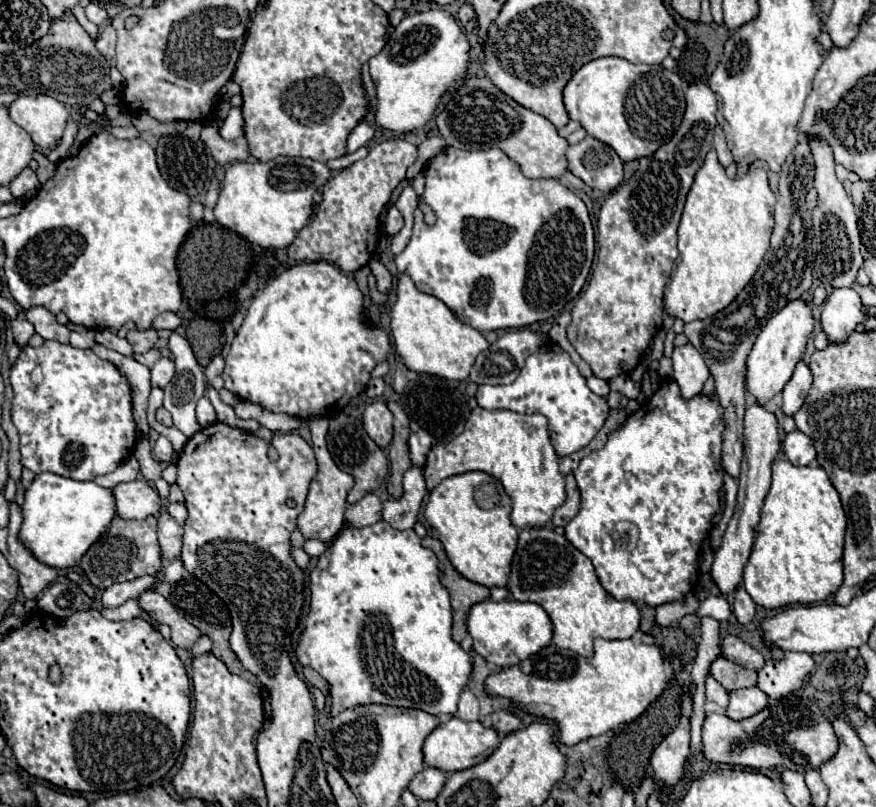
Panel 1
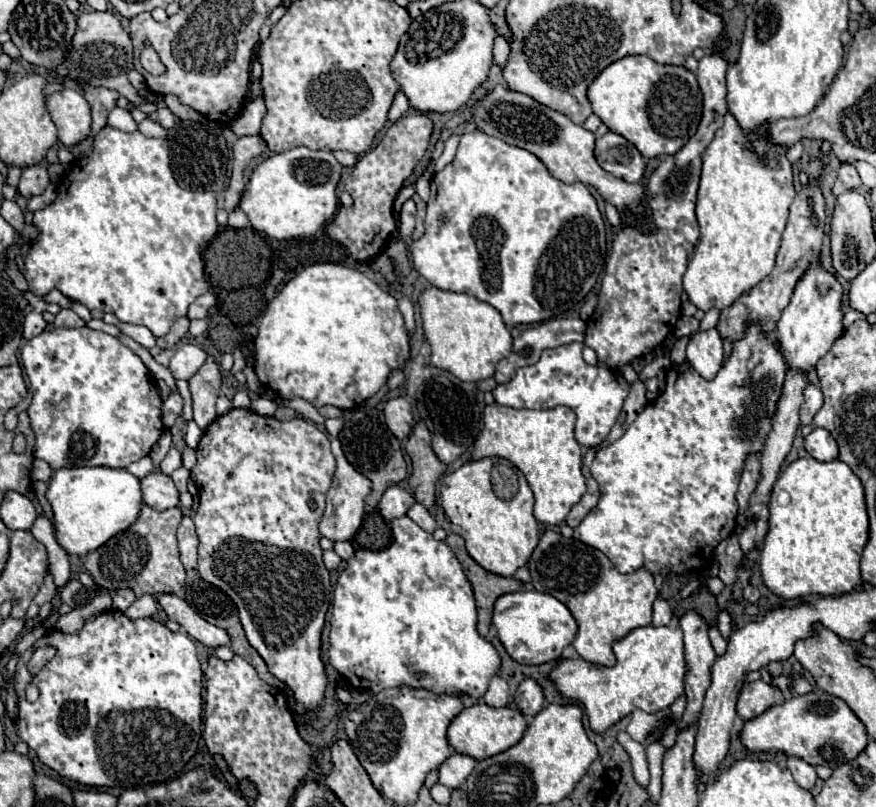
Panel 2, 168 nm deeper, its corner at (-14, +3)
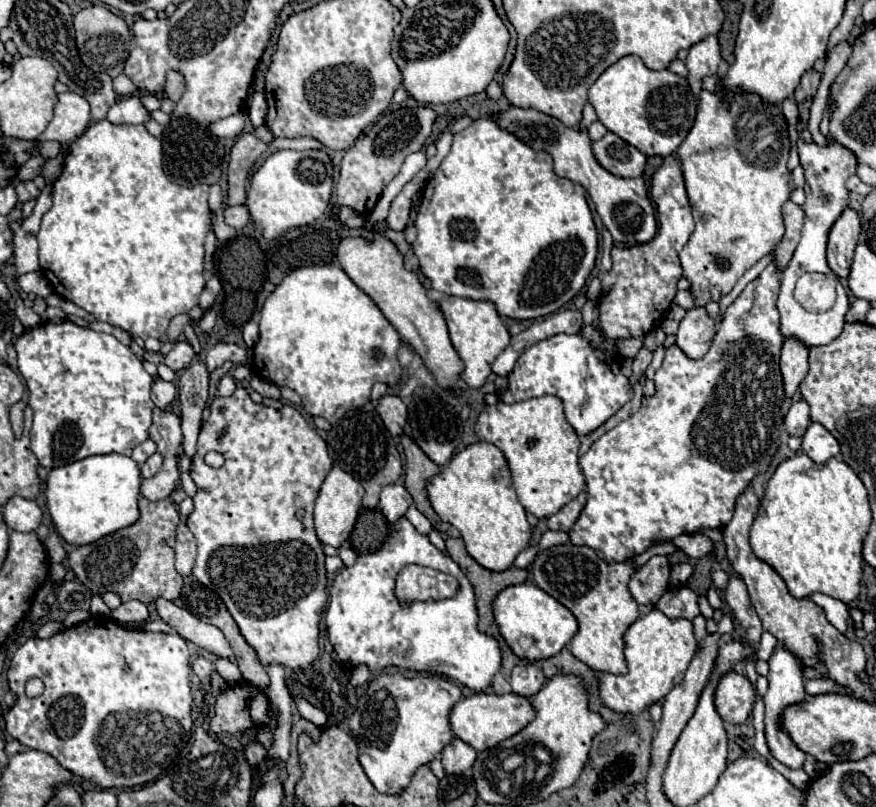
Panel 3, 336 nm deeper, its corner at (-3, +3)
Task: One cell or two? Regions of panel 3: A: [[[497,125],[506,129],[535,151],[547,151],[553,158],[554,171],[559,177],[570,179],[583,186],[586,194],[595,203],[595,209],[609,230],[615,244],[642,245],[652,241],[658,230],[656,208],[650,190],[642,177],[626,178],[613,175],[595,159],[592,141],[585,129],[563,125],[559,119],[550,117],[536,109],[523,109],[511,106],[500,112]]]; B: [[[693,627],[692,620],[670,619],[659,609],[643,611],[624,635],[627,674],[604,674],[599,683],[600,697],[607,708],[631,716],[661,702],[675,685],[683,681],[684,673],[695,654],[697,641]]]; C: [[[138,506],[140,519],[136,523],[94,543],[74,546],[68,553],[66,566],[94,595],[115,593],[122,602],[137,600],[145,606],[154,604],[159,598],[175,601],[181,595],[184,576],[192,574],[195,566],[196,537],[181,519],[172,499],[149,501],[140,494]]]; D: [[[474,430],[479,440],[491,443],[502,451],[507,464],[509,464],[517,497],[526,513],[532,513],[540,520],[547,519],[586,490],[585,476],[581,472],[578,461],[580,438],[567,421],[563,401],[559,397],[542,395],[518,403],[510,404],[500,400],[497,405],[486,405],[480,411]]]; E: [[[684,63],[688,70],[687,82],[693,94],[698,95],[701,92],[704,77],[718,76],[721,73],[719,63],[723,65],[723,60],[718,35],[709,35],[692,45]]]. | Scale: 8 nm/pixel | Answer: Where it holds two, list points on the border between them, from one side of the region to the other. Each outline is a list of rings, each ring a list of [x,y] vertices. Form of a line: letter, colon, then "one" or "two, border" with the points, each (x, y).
A: one
B: one
C: two, border (182, 520), (176, 526), (175, 560), (173, 563), (175, 569), (183, 576)
D: one
E: one

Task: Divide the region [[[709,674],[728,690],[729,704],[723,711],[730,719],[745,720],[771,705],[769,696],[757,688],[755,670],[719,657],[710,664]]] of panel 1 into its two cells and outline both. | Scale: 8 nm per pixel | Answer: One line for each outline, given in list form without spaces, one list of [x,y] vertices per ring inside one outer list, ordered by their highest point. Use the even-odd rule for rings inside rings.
[[[719,657],[710,664],[709,674],[722,684],[728,693],[739,688],[757,687],[758,676],[753,669],[748,670],[738,664]]]
[[[757,687],[739,688],[729,693],[729,704],[724,713],[732,720],[745,720],[771,705],[769,696]]]

